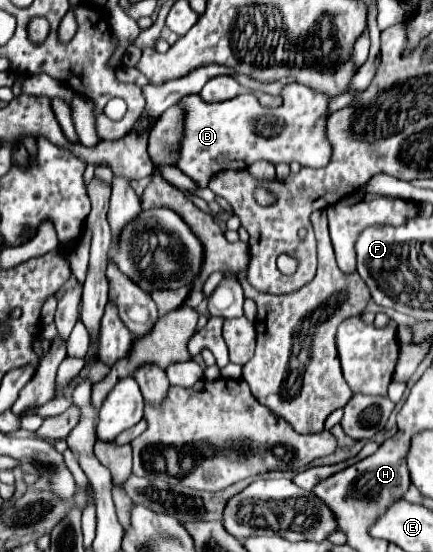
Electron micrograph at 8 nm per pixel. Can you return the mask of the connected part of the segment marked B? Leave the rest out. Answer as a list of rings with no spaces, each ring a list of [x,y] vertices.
[[[303,84],[285,86],[283,106],[279,108],[263,108],[253,92],[219,104],[207,104],[199,94],[189,94],[179,100],[185,112],[185,128],[175,166],[201,188],[217,172],[243,170],[257,160],[269,160],[273,164],[299,162],[301,166],[321,168],[331,158],[331,146],[325,138],[327,104],[327,94],[319,94]]]

